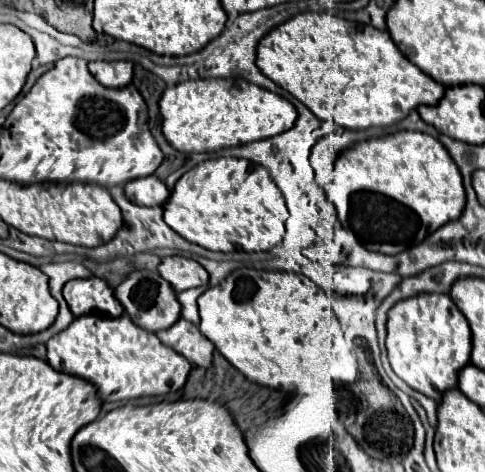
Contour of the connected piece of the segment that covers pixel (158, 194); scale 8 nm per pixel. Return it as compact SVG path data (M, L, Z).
M145 176L125 184L125 194L139 206L163 206L169 200L169 188L157 176Z

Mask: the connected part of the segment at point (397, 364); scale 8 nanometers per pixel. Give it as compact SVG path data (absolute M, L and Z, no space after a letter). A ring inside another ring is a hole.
M419 294L401 300L389 310L387 354L391 368L407 386L439 402L445 390L457 388L459 370L469 364L469 322L447 294Z

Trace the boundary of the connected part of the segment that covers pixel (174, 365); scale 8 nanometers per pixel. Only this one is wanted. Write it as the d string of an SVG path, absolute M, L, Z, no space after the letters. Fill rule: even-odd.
M99 314L75 318L69 328L55 334L47 342L47 362L59 372L95 384L103 402L161 396L181 390L191 370L191 364L181 354L161 344L153 332L133 324L127 314L119 318L107 318Z

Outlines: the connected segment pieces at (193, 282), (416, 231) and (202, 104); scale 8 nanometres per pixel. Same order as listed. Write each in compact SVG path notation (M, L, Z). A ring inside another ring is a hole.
M185 256L163 258L163 262L159 264L159 274L171 284L175 292L209 284L207 270L199 262Z
M397 132L341 152L327 196L337 206L339 222L353 230L367 250L381 254L399 254L419 244L443 224L459 218L465 208L457 164L437 138L423 132Z
M199 78L169 86L159 102L163 116L163 134L169 144L185 154L217 152L277 136L293 128L297 120L295 106L261 86L235 78Z

